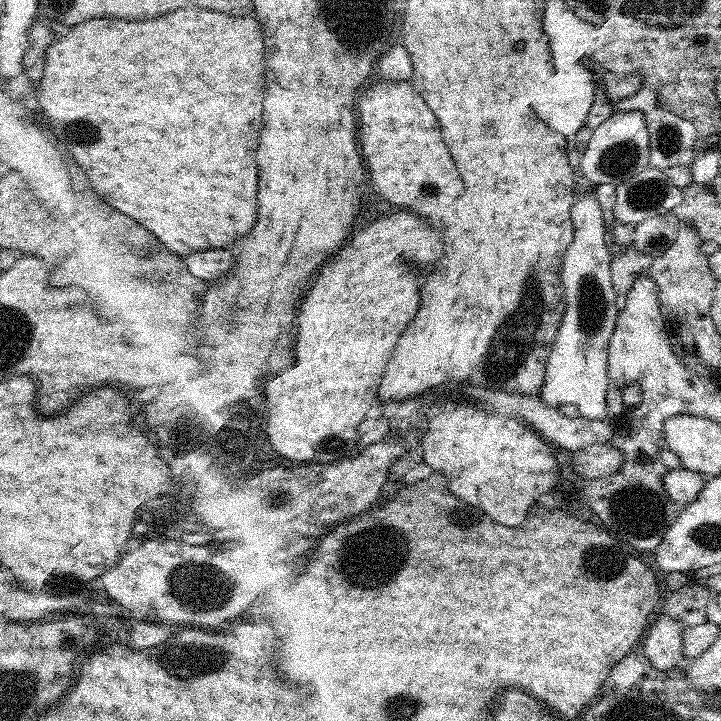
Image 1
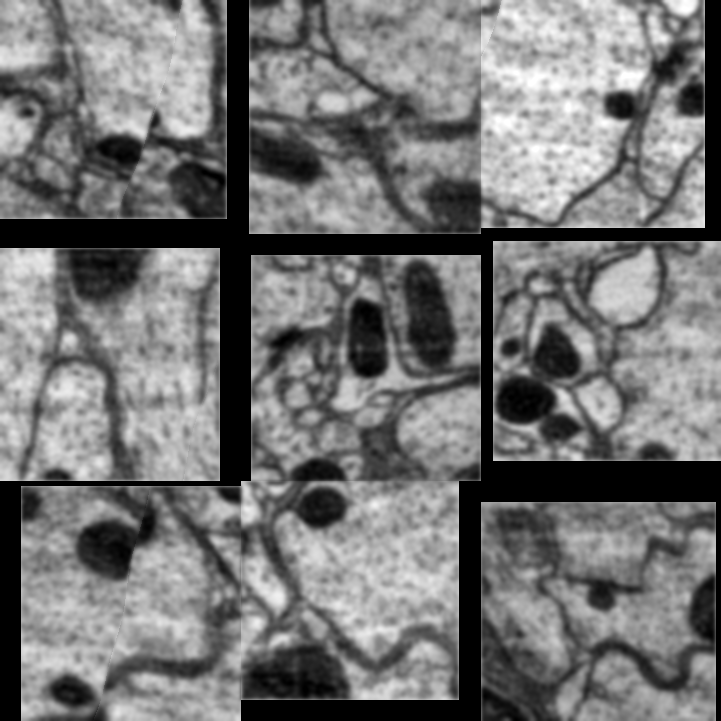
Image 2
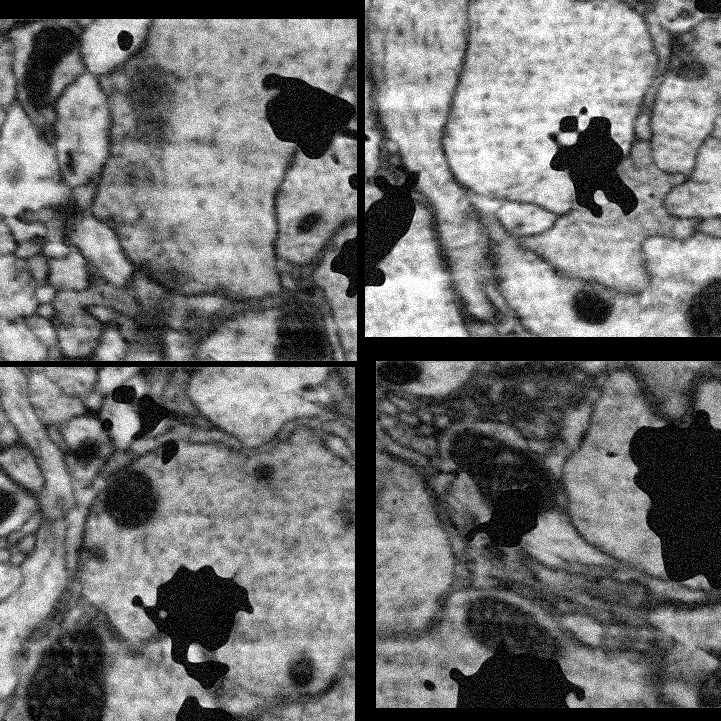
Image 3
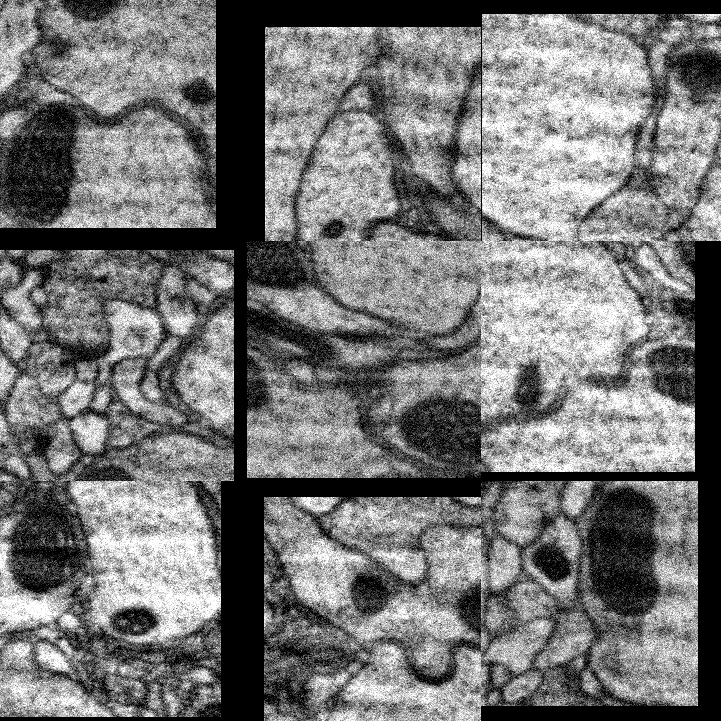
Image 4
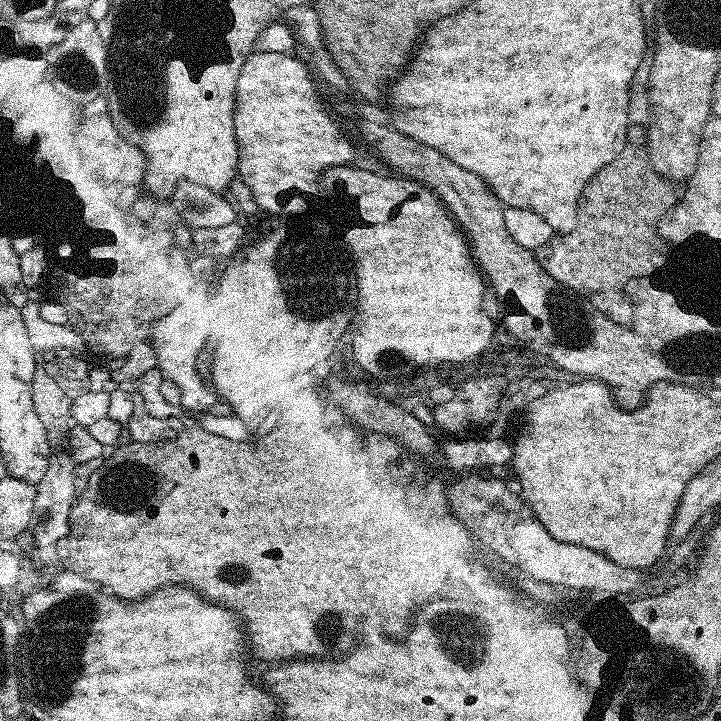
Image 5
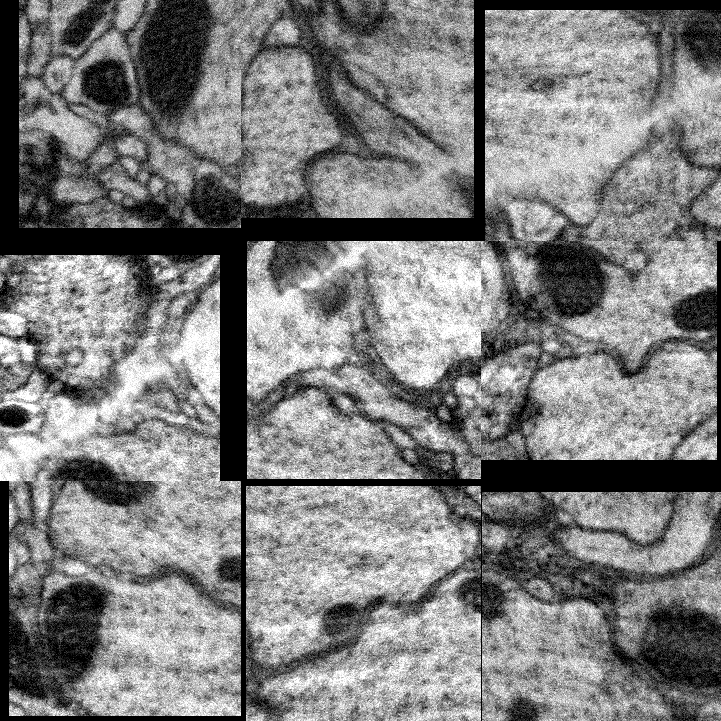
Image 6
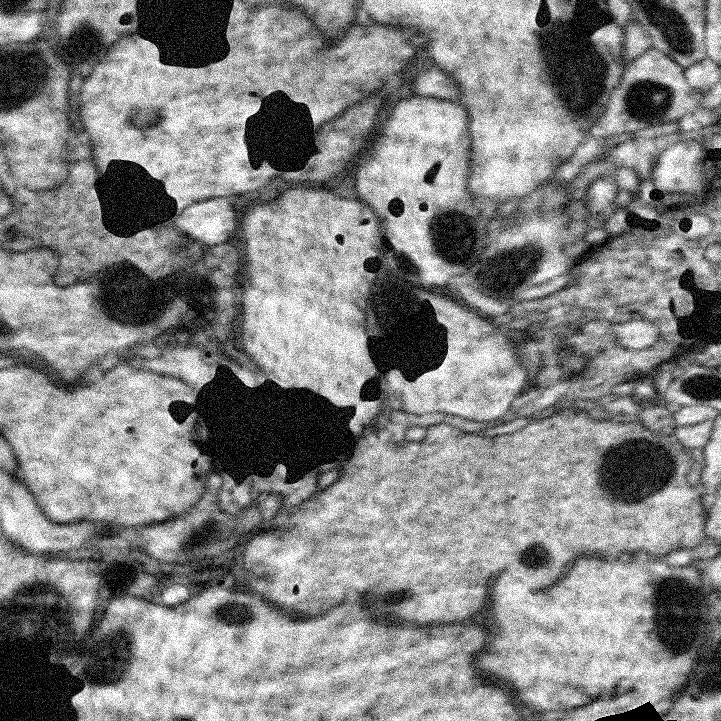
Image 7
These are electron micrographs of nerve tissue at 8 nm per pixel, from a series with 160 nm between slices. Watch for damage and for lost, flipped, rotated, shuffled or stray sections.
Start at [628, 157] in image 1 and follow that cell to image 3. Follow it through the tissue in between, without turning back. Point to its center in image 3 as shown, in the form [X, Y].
[47, 60]

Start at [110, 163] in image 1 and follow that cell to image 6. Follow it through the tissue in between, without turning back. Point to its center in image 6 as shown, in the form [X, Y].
[530, 101]

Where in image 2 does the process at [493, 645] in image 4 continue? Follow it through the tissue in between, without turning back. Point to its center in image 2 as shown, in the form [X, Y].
[600, 398]

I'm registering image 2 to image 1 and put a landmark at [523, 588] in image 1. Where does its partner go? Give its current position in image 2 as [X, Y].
[402, 538]

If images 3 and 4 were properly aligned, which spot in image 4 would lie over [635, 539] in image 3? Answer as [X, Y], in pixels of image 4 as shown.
[377, 298]

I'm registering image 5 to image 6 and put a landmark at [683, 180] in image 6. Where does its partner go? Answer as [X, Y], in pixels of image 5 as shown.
[653, 179]

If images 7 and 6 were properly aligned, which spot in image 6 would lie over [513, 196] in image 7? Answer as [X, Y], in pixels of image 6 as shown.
[217, 138]

